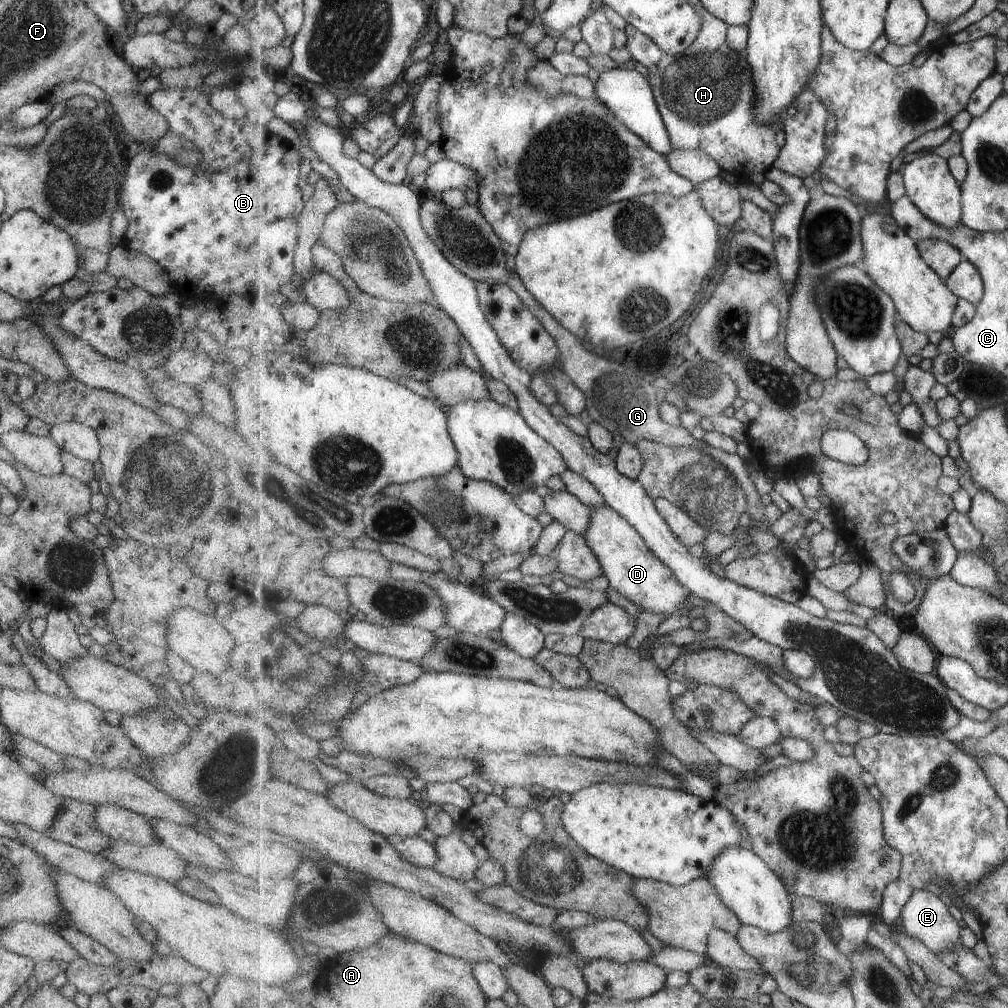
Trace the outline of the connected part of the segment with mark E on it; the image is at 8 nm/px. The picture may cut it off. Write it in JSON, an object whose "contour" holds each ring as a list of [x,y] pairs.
{"contour":[[[915,890],[913,896],[905,909],[903,915],[898,921],[898,927],[901,931],[911,938],[921,940],[933,954],[941,956],[941,952],[945,954],[947,950],[953,950],[955,946],[961,944],[961,924],[955,920],[955,916],[949,912],[947,904],[933,892],[929,890]]]}

